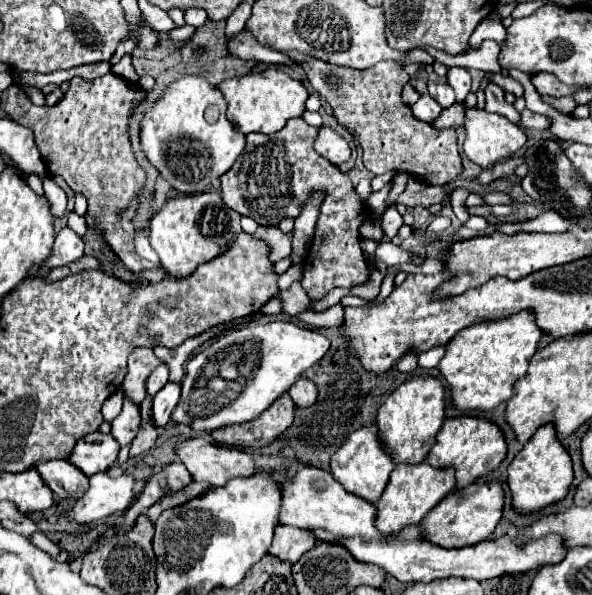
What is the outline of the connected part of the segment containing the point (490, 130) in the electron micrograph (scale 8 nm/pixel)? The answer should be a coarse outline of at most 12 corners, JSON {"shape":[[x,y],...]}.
{"shape":[[467,109],[465,155],[483,169],[513,157],[525,131],[501,115]]}

